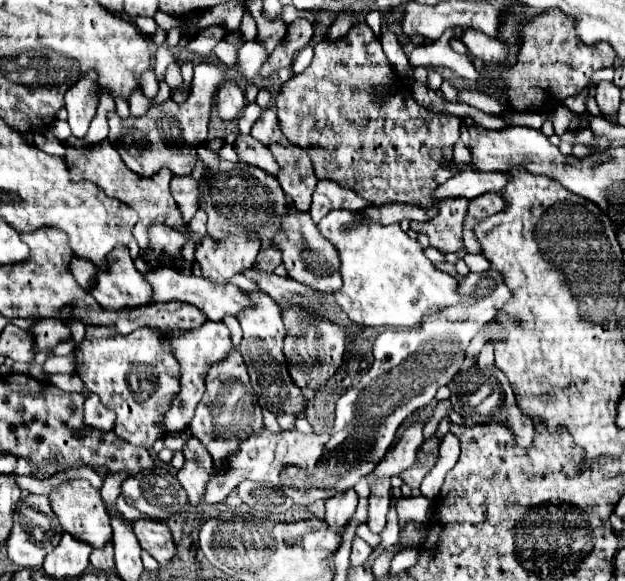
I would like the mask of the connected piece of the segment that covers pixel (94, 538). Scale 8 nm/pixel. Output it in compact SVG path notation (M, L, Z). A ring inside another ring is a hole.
M71 480L63 482L57 490L49 494L51 508L57 514L63 532L69 532L73 538L87 542L91 548L105 548L107 544L113 542L113 528L111 528L111 518L103 506L101 492L93 488L87 480Z

